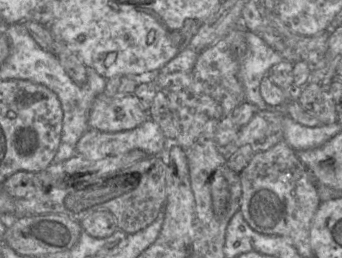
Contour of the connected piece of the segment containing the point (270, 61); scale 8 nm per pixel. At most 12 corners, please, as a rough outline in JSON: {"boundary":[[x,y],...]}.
{"boundary":[[244,31],[246,53],[238,78],[245,100],[258,110],[268,105],[260,83],[284,59],[262,38]]}

